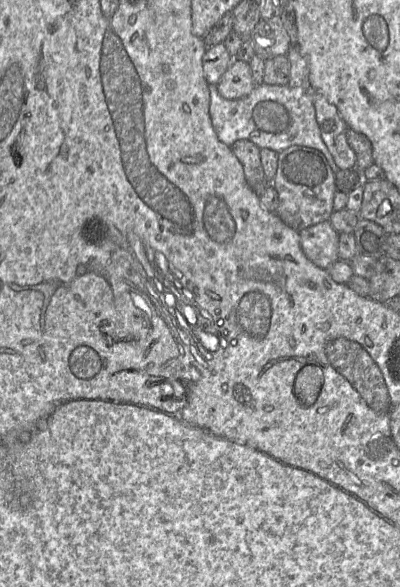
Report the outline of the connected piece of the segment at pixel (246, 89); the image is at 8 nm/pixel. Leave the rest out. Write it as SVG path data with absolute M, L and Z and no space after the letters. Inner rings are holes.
M239 59L233 60L216 86L219 93L226 99L244 98L255 87L249 63Z

